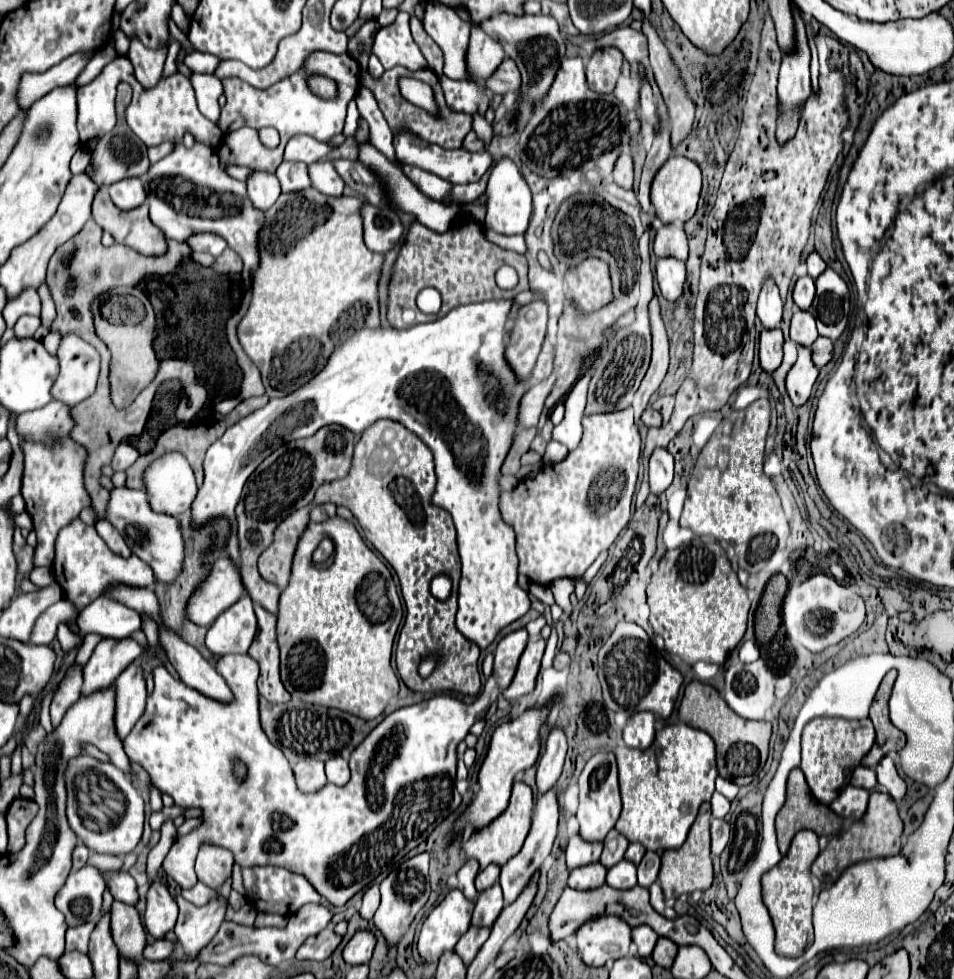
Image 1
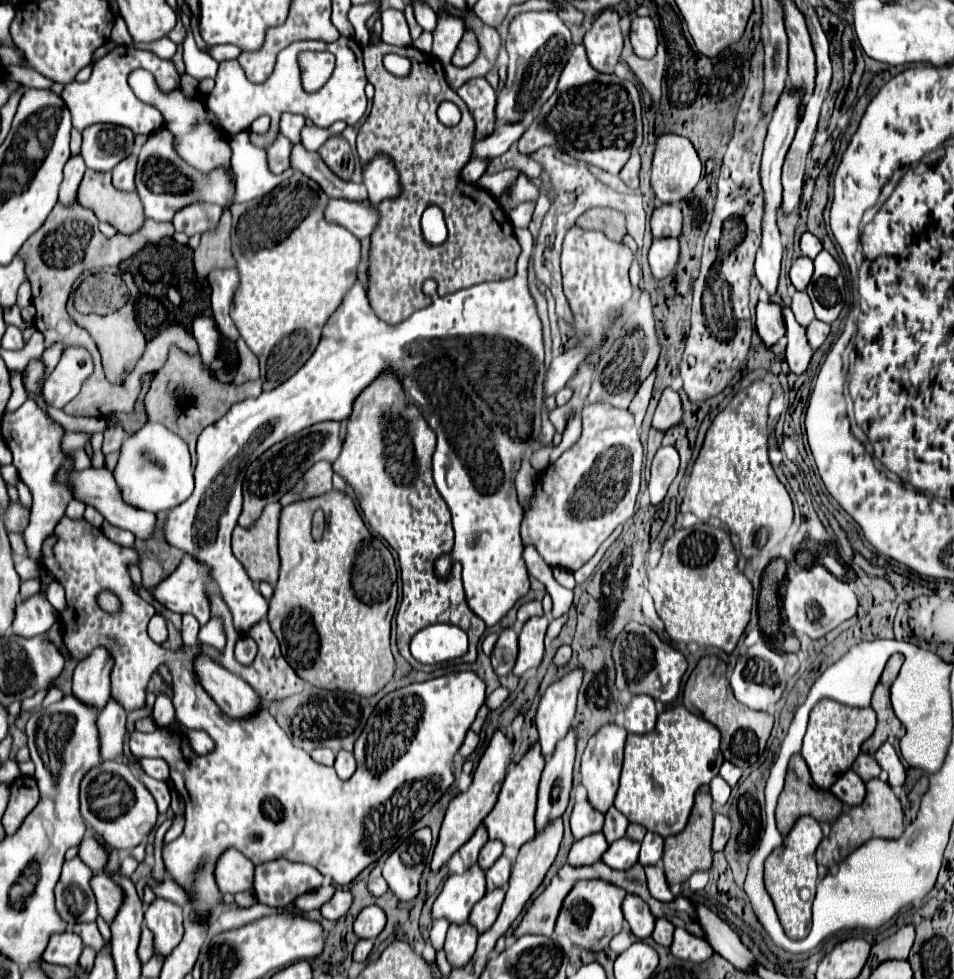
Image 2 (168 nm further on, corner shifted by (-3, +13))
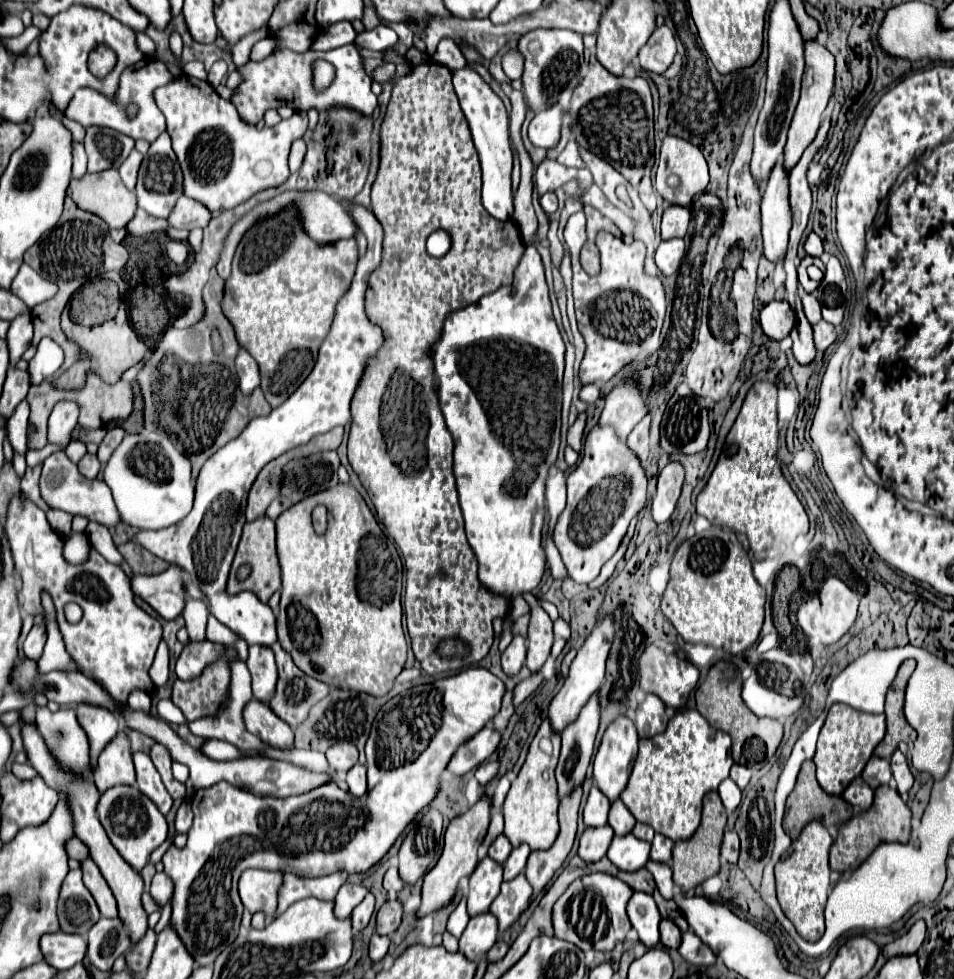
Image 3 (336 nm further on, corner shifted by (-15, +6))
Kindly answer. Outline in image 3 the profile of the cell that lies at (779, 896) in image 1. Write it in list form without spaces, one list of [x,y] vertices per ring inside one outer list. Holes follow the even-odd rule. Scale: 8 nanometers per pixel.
[[[810,821],[802,829],[800,837],[792,843],[792,853],[784,855],[776,865],[776,889],[778,889],[780,907],[806,941],[818,941],[824,935],[824,908],[830,887],[830,879],[828,879],[830,845],[832,845],[832,837],[826,831],[826,827],[820,821]]]

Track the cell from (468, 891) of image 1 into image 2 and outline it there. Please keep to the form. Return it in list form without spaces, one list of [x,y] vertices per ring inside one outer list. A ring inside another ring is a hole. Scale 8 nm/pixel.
[[[480,826],[480,828],[474,832],[474,836],[460,848],[460,856],[462,856],[464,864],[466,864],[466,868],[470,868],[472,864],[478,862],[480,848],[482,848],[486,842],[488,842],[488,834],[486,834],[484,826]]]

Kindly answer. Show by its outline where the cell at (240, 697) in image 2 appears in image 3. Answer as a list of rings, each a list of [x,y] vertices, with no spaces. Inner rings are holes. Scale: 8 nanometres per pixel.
[[[256,699],[250,701],[244,709],[244,723],[250,733],[260,737],[266,745],[276,749],[290,749],[294,747],[294,731],[284,723],[280,717],[274,715],[274,711],[258,703]]]

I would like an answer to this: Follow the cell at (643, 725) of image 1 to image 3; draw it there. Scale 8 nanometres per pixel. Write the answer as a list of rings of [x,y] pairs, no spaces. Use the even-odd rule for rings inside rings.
[[[646,695],[646,699],[636,709],[636,729],[640,737],[654,737],[666,729],[668,717],[664,713],[664,703],[656,695]]]

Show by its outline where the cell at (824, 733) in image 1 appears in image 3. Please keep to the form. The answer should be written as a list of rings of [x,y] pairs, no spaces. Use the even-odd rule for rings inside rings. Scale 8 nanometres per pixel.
[[[836,703],[830,707],[828,717],[824,721],[824,727],[818,737],[818,749],[814,755],[816,775],[820,787],[830,795],[842,795],[844,787],[858,777],[868,763],[870,755],[874,753],[874,747],[884,739],[886,733],[886,717],[884,715],[868,715],[860,713],[848,705]]]

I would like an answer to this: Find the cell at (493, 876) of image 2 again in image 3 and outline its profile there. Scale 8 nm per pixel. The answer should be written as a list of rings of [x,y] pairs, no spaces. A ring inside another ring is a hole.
[[[522,843],[520,847],[516,847],[510,857],[504,861],[504,879],[514,879],[524,867],[526,867],[526,861],[528,861],[528,855],[530,855],[530,847],[526,843]]]

